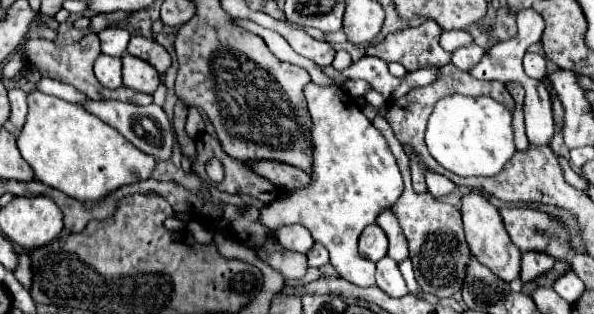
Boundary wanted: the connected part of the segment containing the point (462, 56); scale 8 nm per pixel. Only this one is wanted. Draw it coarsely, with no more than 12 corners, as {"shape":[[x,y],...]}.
{"shape":[[478,45],[460,47],[452,53],[452,63],[470,71],[486,55]]}

